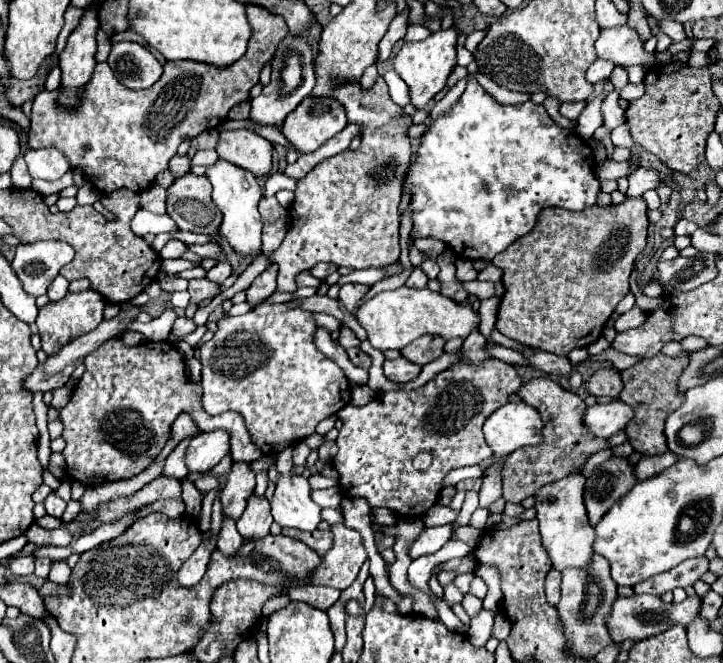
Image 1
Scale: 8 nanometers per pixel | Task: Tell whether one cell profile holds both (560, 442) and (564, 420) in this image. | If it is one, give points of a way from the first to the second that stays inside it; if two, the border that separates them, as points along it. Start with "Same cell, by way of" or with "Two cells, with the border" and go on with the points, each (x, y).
Same cell, by way of (567, 433)

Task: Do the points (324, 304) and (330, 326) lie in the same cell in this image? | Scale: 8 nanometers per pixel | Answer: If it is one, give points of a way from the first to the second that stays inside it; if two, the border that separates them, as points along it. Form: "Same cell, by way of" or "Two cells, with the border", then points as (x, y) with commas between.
Two cells, with the border (314, 313), (323, 313), (334, 316), (340, 322), (341, 326)

